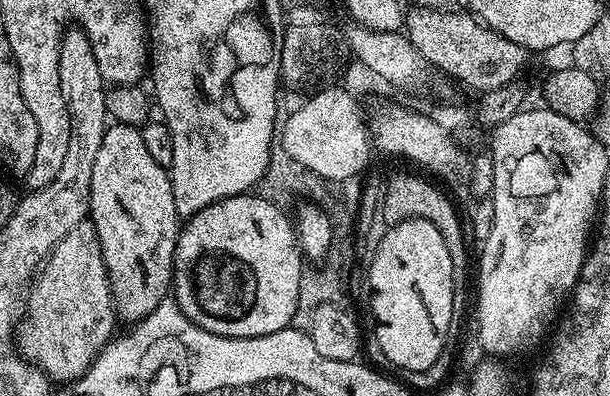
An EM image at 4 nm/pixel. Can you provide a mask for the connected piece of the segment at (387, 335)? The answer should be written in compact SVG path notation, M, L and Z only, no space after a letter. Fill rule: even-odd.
M412 216L403 222L390 224L386 227L384 234L381 235L379 246L372 252L370 260L373 261L369 264L369 308L373 311L374 322L377 323L373 328L373 336L377 339L378 350L385 355L387 363L402 368L402 373L408 374L427 370L427 366L433 365L435 358L439 358L447 350L448 344L445 343L449 340L449 327L453 324L453 291L455 291L453 263L451 262L451 254L447 250L447 242L443 242L443 234L439 234L439 230L431 222L427 222L427 218Z

